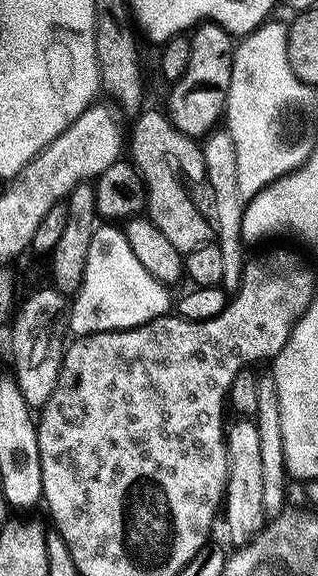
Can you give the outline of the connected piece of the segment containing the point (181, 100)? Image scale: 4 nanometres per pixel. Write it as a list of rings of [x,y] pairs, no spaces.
[[[216,22],[204,23],[192,31],[191,64],[183,80],[172,87],[171,102],[167,107],[176,130],[194,140],[205,140],[222,125],[229,104],[235,55],[237,46],[234,35],[228,34]]]

